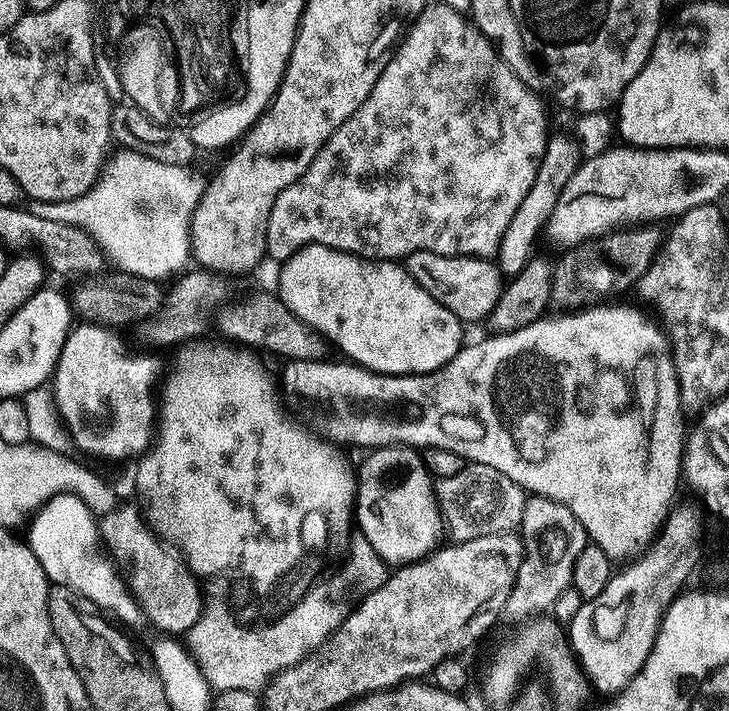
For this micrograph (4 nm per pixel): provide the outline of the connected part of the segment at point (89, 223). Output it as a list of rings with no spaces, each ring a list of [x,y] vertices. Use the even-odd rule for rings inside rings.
[[[141,152],[117,153],[86,194],[54,204],[36,202],[30,210],[38,218],[69,224],[90,234],[105,257],[128,276],[157,282],[164,282],[167,276],[179,277],[190,264],[192,215],[204,196],[205,177],[191,172],[188,166],[154,162]]]

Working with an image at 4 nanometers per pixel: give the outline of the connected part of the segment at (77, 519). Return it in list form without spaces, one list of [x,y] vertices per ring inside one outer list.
[[[67,494],[55,496],[35,509],[32,518],[26,543],[53,585],[69,588],[86,597],[96,604],[101,613],[107,614],[125,629],[142,620],[140,604],[128,589],[128,581],[120,575],[116,561],[106,551],[100,538],[97,517],[78,497]]]

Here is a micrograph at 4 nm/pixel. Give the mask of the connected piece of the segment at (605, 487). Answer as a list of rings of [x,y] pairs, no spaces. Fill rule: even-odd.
[[[604,302],[604,303],[601,303],[601,304],[600,304],[600,305],[599,305],[599,306],[589,306],[589,307],[587,307],[587,308],[585,308],[585,309],[583,309],[583,310],[568,310],[568,311],[565,311],[565,312],[564,312],[564,313],[563,313],[563,314],[556,314],[556,315],[560,315],[560,316],[552,316],[552,315],[553,315],[553,314],[545,314],[545,315],[543,315],[543,316],[541,316],[541,317],[540,317],[540,319],[539,319],[539,320],[535,320],[535,321],[534,321],[534,322],[530,322],[530,326],[522,326],[522,330],[514,330],[514,331],[513,331],[513,332],[501,332],[501,333],[499,333],[499,334],[492,334],[492,335],[489,335],[489,337],[490,337],[490,338],[489,338],[489,340],[480,340],[480,341],[478,341],[478,342],[477,342],[477,344],[472,344],[472,345],[470,345],[470,346],[469,346],[469,348],[468,348],[468,345],[467,345],[467,346],[464,346],[464,347],[461,347],[461,349],[460,349],[460,353],[459,353],[459,354],[457,354],[457,355],[456,355],[456,356],[455,356],[455,357],[454,357],[454,359],[452,359],[452,360],[451,360],[451,362],[449,362],[449,363],[448,363],[448,364],[446,364],[446,365],[444,365],[444,367],[443,367],[443,368],[441,368],[441,369],[440,369],[440,371],[439,371],[439,372],[430,372],[430,373],[427,373],[427,374],[417,374],[417,375],[414,375],[414,376],[384,376],[384,375],[383,375],[383,374],[382,374],[382,373],[380,373],[380,372],[371,372],[371,370],[369,370],[369,368],[362,368],[362,367],[360,367],[360,365],[358,365],[358,364],[353,364],[353,363],[351,363],[351,362],[343,362],[343,363],[344,363],[344,364],[331,364],[331,362],[330,362],[330,361],[328,361],[328,360],[327,360],[327,358],[324,358],[324,359],[319,359],[319,360],[289,360],[289,361],[287,361],[287,363],[285,363],[285,364],[284,364],[284,365],[283,365],[283,366],[284,366],[284,367],[285,367],[285,368],[284,368],[284,392],[285,392],[285,394],[286,394],[286,395],[288,395],[288,396],[289,396],[289,398],[290,398],[290,399],[292,399],[292,400],[293,400],[293,402],[294,402],[294,403],[296,403],[296,404],[297,404],[297,406],[298,406],[298,407],[300,407],[300,412],[301,412],[301,414],[302,414],[302,415],[304,415],[304,416],[305,416],[305,418],[306,418],[306,419],[308,419],[308,424],[309,424],[309,425],[308,425],[308,424],[307,424],[307,427],[308,427],[308,428],[309,428],[309,429],[311,429],[311,431],[312,431],[312,432],[313,432],[313,433],[316,433],[316,432],[321,432],[321,434],[320,434],[320,433],[316,433],[316,434],[319,434],[319,435],[320,435],[320,436],[321,436],[321,437],[323,437],[323,439],[324,439],[324,440],[325,440],[325,441],[327,441],[327,443],[329,443],[329,444],[331,444],[331,445],[333,445],[333,446],[341,446],[341,445],[340,445],[340,444],[357,444],[357,446],[358,446],[358,447],[360,447],[360,448],[364,448],[364,449],[363,449],[363,450],[371,450],[371,449],[374,449],[374,448],[390,448],[390,447],[393,447],[393,446],[411,446],[411,447],[413,447],[413,448],[415,448],[415,449],[417,449],[417,450],[423,450],[423,449],[426,449],[426,448],[445,448],[445,449],[446,449],[446,450],[454,450],[454,454],[458,454],[458,455],[459,455],[459,456],[462,456],[462,457],[464,457],[464,459],[465,459],[465,461],[468,461],[468,462],[474,462],[474,463],[484,463],[484,464],[485,464],[485,465],[486,465],[486,466],[492,466],[492,467],[493,467],[493,468],[494,468],[494,469],[496,469],[496,470],[500,470],[500,471],[501,471],[501,472],[502,472],[502,473],[504,473],[504,474],[506,474],[506,477],[507,477],[507,478],[510,478],[510,479],[511,479],[511,481],[512,481],[512,482],[514,482],[514,483],[517,483],[517,484],[518,484],[518,486],[519,486],[519,487],[520,487],[520,488],[522,488],[522,489],[524,489],[524,491],[525,491],[525,493],[528,493],[528,494],[531,494],[531,495],[534,495],[534,496],[545,496],[545,497],[546,497],[546,498],[548,498],[548,499],[552,499],[552,500],[553,500],[553,501],[554,501],[554,502],[558,502],[558,503],[562,503],[562,504],[564,504],[564,505],[565,505],[565,506],[566,506],[566,507],[568,507],[568,509],[569,509],[569,510],[570,510],[570,514],[574,514],[574,518],[578,518],[578,522],[582,522],[582,526],[583,526],[583,527],[584,527],[584,529],[585,529],[585,530],[586,530],[586,534],[587,534],[587,535],[588,535],[588,538],[589,538],[589,541],[591,541],[591,543],[593,543],[593,544],[596,544],[596,545],[597,545],[597,546],[598,546],[598,547],[600,547],[600,549],[601,549],[601,550],[603,550],[603,551],[604,551],[604,553],[605,553],[605,554],[607,554],[607,555],[608,555],[608,557],[609,557],[609,558],[611,558],[611,560],[613,560],[613,562],[628,562],[628,561],[631,561],[631,560],[632,560],[632,559],[633,559],[633,558],[635,558],[635,557],[637,557],[637,556],[639,556],[639,555],[641,555],[641,553],[643,553],[643,552],[644,552],[644,551],[645,551],[645,549],[647,549],[647,547],[648,547],[648,545],[649,545],[649,544],[651,544],[651,543],[652,543],[652,541],[653,541],[653,540],[655,540],[655,539],[656,539],[656,537],[657,537],[657,535],[658,535],[658,533],[659,533],[659,531],[660,531],[660,529],[661,529],[661,528],[663,528],[663,526],[664,526],[664,521],[665,521],[665,520],[667,520],[667,518],[668,518],[668,513],[669,513],[669,512],[671,512],[671,511],[672,511],[672,509],[673,509],[673,507],[674,507],[674,501],[672,501],[672,499],[674,499],[674,498],[675,498],[675,496],[676,496],[676,487],[678,487],[678,486],[679,486],[679,484],[682,484],[682,465],[683,465],[683,463],[684,463],[684,441],[685,441],[685,439],[686,439],[686,424],[685,424],[685,428],[684,428],[684,415],[686,415],[686,409],[685,409],[685,407],[684,407],[684,405],[683,405],[683,404],[681,404],[681,402],[680,402],[680,383],[679,383],[679,382],[678,382],[678,378],[677,378],[677,377],[676,377],[676,357],[675,357],[675,355],[674,355],[674,351],[673,351],[673,349],[672,349],[672,341],[671,341],[671,339],[670,339],[670,336],[669,336],[669,334],[668,334],[668,332],[667,332],[667,331],[665,331],[665,329],[664,329],[664,328],[663,328],[663,327],[661,327],[661,325],[660,325],[660,328],[659,328],[659,326],[658,326],[658,325],[656,325],[656,324],[655,324],[655,322],[654,322],[654,321],[652,321],[652,320],[651,320],[651,318],[650,318],[650,317],[648,317],[648,316],[647,316],[647,314],[646,314],[646,313],[644,313],[644,312],[643,312],[643,310],[642,310],[642,309],[640,309],[640,308],[631,308],[631,306],[630,306],[630,305],[628,305],[628,304],[612,304],[612,303],[616,303],[616,302]]]

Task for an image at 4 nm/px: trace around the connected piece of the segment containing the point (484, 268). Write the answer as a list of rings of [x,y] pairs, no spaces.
[[[415,252],[406,257],[406,269],[422,290],[430,294],[450,314],[462,322],[487,321],[502,291],[502,273],[491,259],[478,256],[443,256],[433,252]]]

